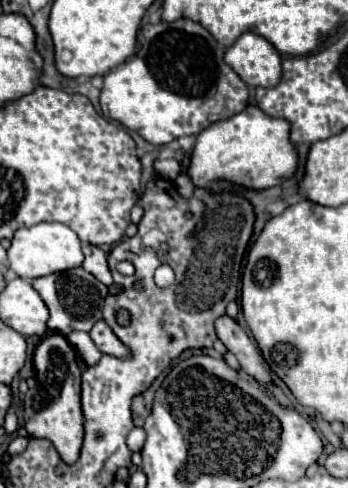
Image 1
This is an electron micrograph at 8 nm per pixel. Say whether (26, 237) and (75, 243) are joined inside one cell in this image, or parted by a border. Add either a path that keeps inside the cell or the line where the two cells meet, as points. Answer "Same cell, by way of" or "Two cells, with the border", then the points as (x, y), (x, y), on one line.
Same cell, by way of (64, 241)

